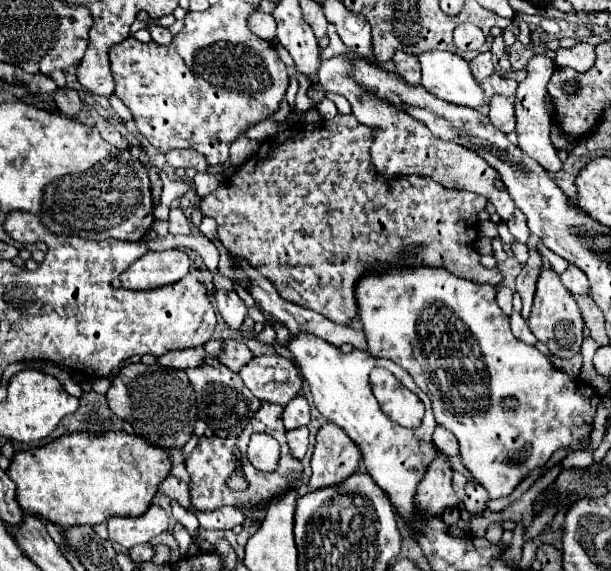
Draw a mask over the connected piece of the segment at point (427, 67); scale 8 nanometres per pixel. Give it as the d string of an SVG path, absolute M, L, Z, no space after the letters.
M427 51L417 59L421 63L421 85L429 93L455 105L481 109L483 89L475 83L463 57L447 51Z

